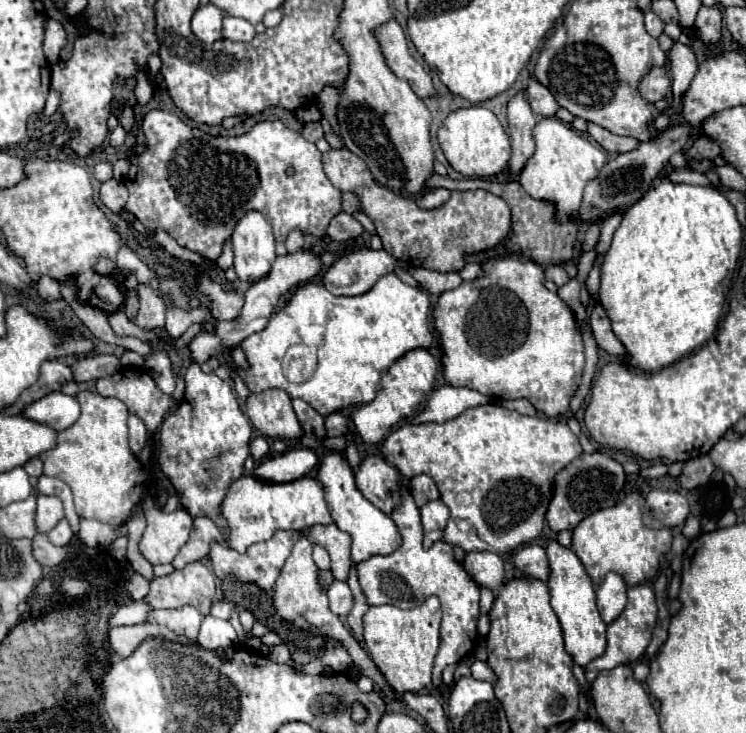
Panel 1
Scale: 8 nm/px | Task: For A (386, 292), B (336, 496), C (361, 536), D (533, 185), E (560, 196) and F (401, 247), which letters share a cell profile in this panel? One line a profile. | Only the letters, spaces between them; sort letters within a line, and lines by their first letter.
A
B C
D E
F

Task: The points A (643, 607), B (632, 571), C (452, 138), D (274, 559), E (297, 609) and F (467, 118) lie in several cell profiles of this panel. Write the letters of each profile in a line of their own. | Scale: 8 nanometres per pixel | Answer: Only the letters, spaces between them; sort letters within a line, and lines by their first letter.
A
B
C F
D
E

